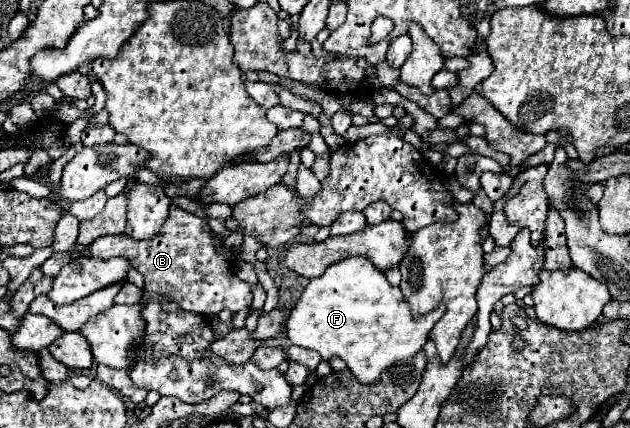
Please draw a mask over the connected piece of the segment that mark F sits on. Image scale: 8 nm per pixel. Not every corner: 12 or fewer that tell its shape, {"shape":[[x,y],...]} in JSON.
{"shape":[[367,258],[307,284],[285,332],[375,384],[443,316],[415,320]]}

